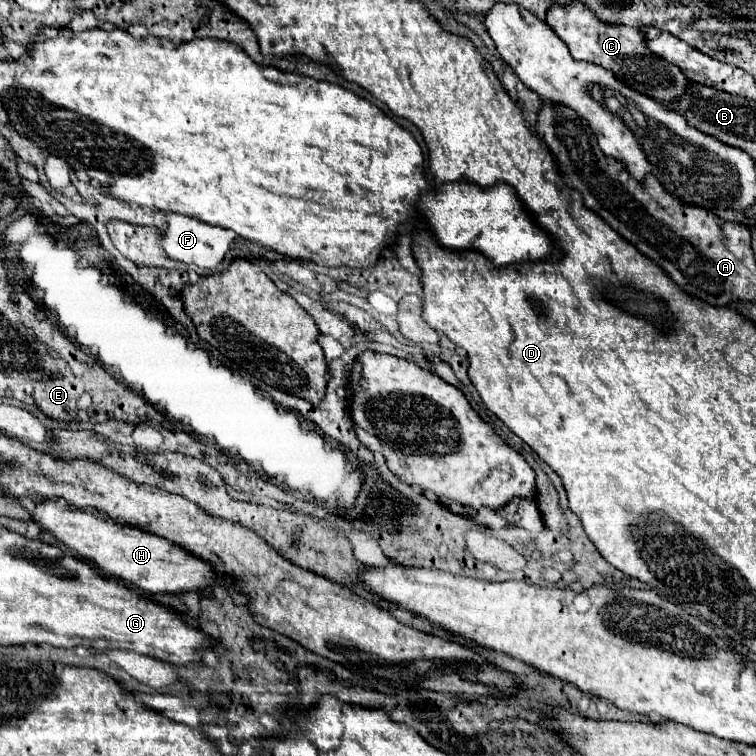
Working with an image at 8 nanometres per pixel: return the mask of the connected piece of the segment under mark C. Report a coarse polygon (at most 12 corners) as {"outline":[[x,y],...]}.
{"outline":[[580,1],[546,21],[574,59],[612,69],[664,103],[688,79],[640,29],[602,23]]}

